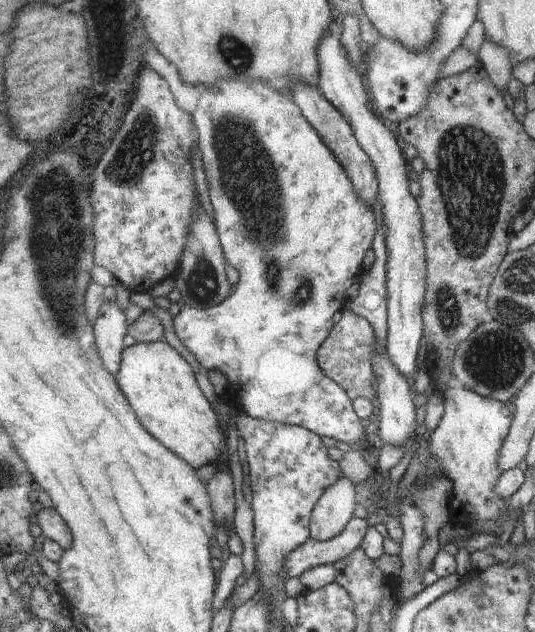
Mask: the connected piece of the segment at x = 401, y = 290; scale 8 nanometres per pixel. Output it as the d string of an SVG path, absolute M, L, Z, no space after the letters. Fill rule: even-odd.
M331 30L327 32L327 36L323 36L318 49L319 58L319 85L323 94L327 96L327 100L339 108L339 112L347 118L351 127L354 129L355 137L358 138L359 144L363 150L367 152L367 156L371 158L379 180L378 198L382 205L382 214L386 226L386 246L387 246L387 293L388 293L388 342L387 354L391 358L391 362L395 364L395 369L402 374L403 380L409 383L413 381L415 373L418 371L416 365L416 354L419 342L422 340L422 308L424 306L424 297L426 289L426 250L423 241L422 222L419 214L417 214L416 200L411 198L409 190L407 190L407 170L405 170L405 160L395 144L397 136L394 128L386 123L376 112L369 108L369 94L365 92L361 74L355 70L355 62L351 60L351 54L347 52L346 45L343 40L339 42L335 36L331 36Z

